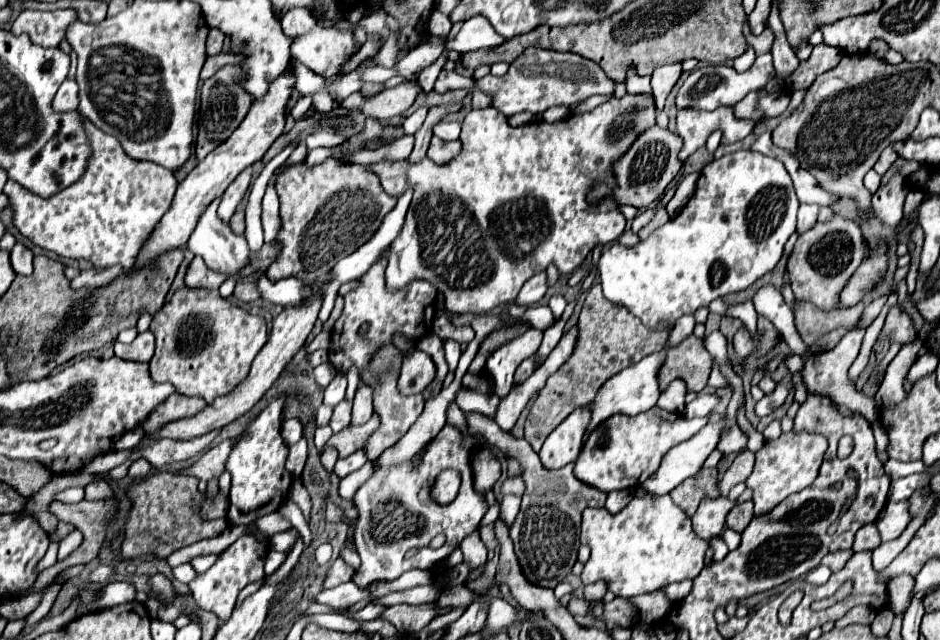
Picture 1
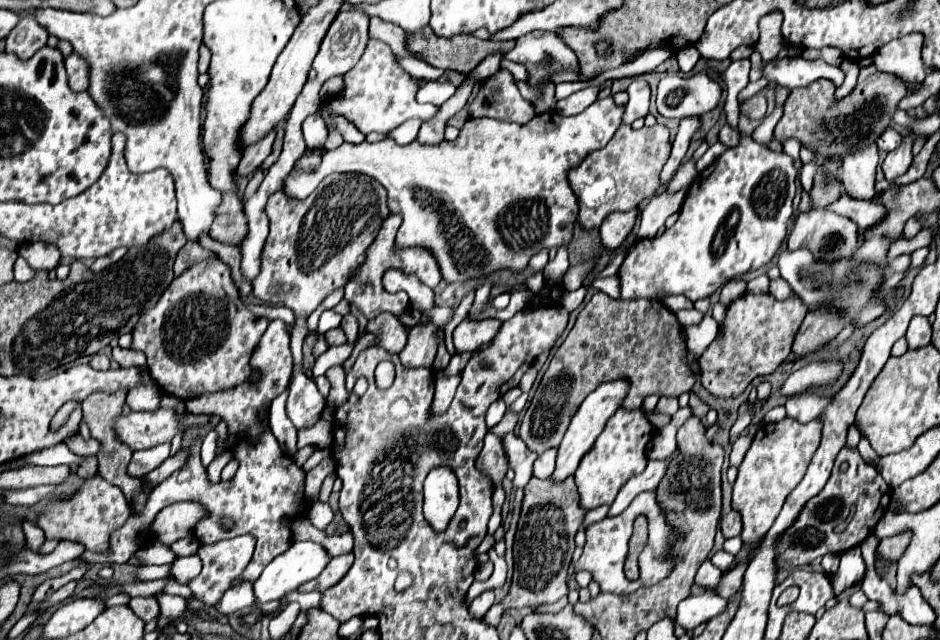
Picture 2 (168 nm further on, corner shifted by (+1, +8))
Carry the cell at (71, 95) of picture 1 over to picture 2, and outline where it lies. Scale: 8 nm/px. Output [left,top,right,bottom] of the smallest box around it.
[65,55,89,91]

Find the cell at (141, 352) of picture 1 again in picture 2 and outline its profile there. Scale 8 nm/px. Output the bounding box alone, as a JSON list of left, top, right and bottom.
[113,347,145,367]

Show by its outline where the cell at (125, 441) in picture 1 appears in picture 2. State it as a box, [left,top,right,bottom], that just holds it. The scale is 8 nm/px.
[25,443,87,465]

